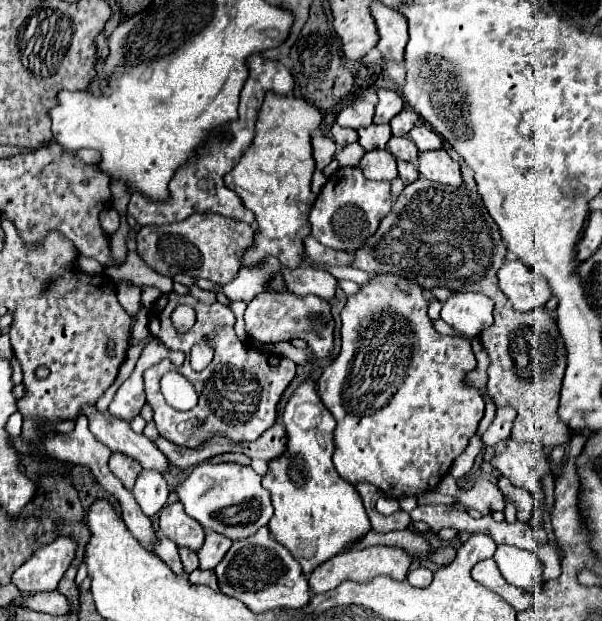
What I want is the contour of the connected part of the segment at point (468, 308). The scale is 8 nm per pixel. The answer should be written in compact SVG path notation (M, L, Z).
M455 292L443 304L441 318L457 332L475 338L493 324L493 300L479 292Z

